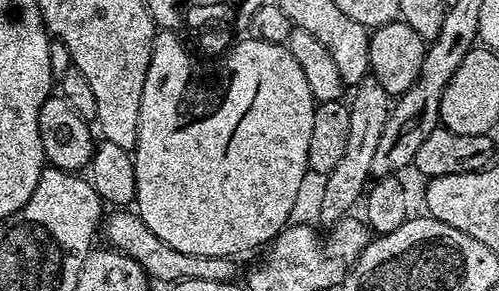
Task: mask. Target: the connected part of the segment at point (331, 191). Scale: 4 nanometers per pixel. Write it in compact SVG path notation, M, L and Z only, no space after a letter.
M371 73L361 83L355 84L353 91L356 92L348 103L350 134L346 137L346 153L338 160L338 165L334 165L332 172L323 176L324 188L320 191L320 219L331 225L339 224L347 216L344 215L347 211L355 207L357 210L358 204L365 198L366 188L373 178L370 165L374 162L374 152L378 150L382 129L386 129L388 113L394 106L393 96L382 89L382 85Z

